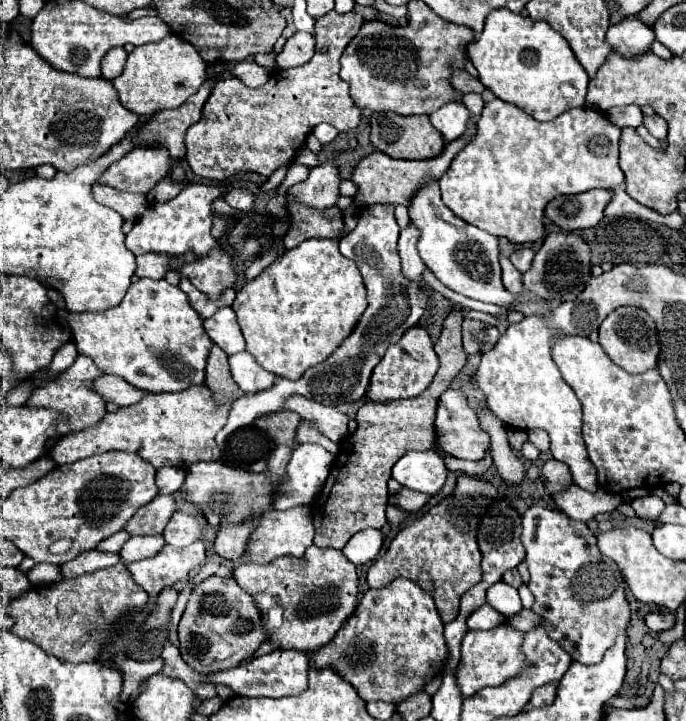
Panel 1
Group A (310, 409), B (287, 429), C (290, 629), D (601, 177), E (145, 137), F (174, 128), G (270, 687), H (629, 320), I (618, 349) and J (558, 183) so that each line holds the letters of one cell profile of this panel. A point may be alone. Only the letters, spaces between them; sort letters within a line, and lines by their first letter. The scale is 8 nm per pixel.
A
B
C
D J
E F
G
H I

